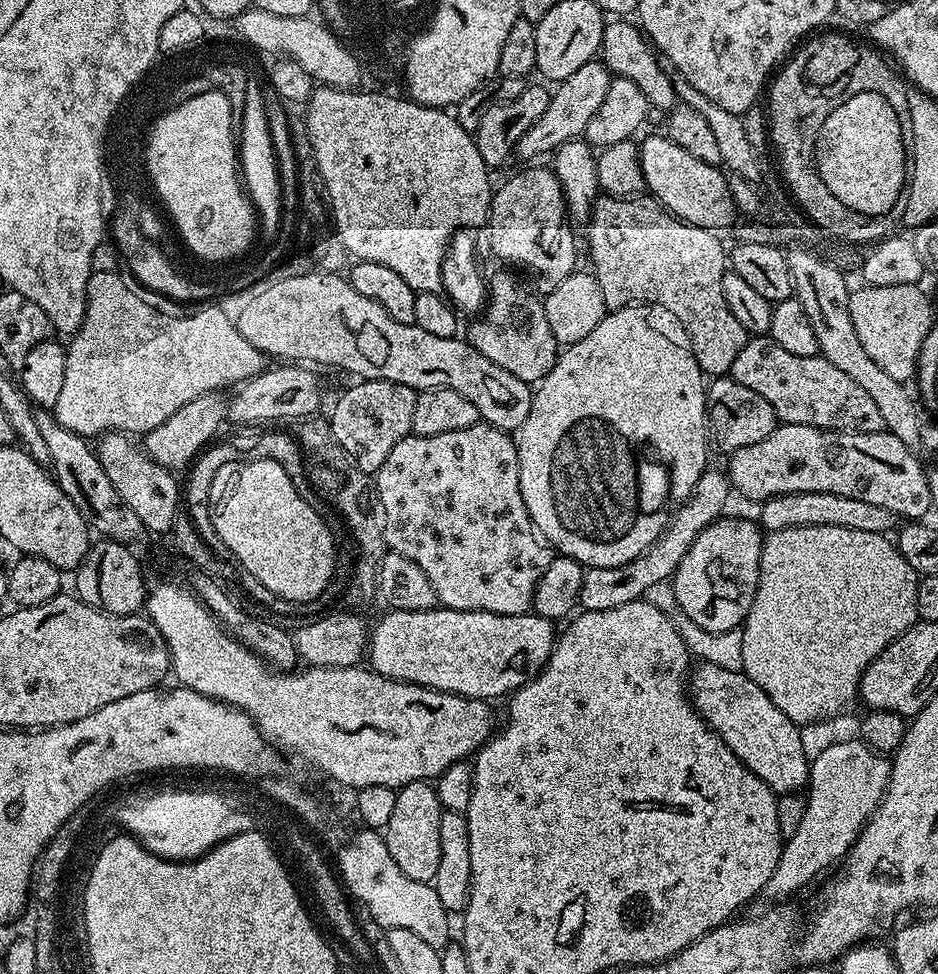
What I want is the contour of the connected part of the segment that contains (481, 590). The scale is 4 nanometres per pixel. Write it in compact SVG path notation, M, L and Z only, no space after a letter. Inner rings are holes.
M477 422L474 426L466 426L466 430L450 430L450 434L434 434L433 436L414 436L409 434L406 438L402 438L402 442L398 442L398 446L394 446L394 450L390 450L386 462L382 462L382 466L374 474L374 480L376 480L374 490L380 499L380 509L384 511L384 540L388 543L388 551L402 554L402 558L410 558L410 562L414 562L420 567L422 574L426 574L426 578L430 578L430 582L436 591L436 599L443 607L453 608L459 612L493 612L494 614L502 614L503 616L523 616L532 608L532 595L536 593L536 584L542 578L542 574L546 574L546 566L550 566L554 552L547 543L542 542L536 529L533 528L530 514L522 502L522 490L520 489L520 459L516 453L515 439L513 439L509 433L503 432L500 428L495 428L493 424Z

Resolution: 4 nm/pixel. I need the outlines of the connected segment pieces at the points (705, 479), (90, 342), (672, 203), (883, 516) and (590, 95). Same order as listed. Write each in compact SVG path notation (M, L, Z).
M704 471L700 481L687 493L688 501L676 513L671 513L668 527L641 556L622 566L584 569L579 603L583 611L614 610L614 606L626 606L626 602L643 598L646 590L654 586L654 582L662 582L676 575L676 568L682 562L682 558L686 558L686 550L690 550L694 538L698 538L698 534L706 526L721 519L725 511L724 503L728 500L728 492L730 493L728 477L723 471L712 471Z
M93 271L86 286L84 321L69 340L72 341L66 344L66 379L62 381L62 394L58 394L54 413L61 426L85 438L99 438L109 432L150 433L186 402L194 402L194 398L208 392L219 393L227 384L239 386L266 368L264 352L238 334L235 319L222 309L204 308L193 316L159 312L128 288L116 272Z
M663 134L648 136L644 141L641 139L638 147L645 189L672 215L696 228L713 230L728 228L738 219L725 173L717 165L694 158L690 150L682 150L682 146L670 142Z
M803 492L771 496L770 499L763 501L759 508L758 524L765 533L802 526L842 526L846 530L866 530L866 534L888 534L898 524L896 513L886 510L886 506L873 506L871 502L861 502L858 498L842 498L842 494Z
M592 59L586 62L579 70L574 70L570 78L559 81L551 93L546 110L542 118L522 134L522 138L517 142L514 152L518 157L532 162L535 156L544 156L555 153L556 150L571 140L579 140L584 135L587 124L590 123L590 117L598 110L602 98L606 98L606 90L610 86L613 77L610 75L608 68L599 59Z

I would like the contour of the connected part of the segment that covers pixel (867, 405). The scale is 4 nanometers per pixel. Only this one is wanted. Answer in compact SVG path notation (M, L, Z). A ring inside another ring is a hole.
M767 334L753 335L738 350L738 358L734 358L734 366L730 373L731 379L738 381L754 394L762 394L766 402L774 406L774 414L777 421L785 424L801 424L802 426L814 426L815 428L831 428L833 432L882 432L885 431L882 422L882 414L878 414L878 406L870 399L870 394L846 374L846 370L838 370L834 362L830 362L825 356L799 356L790 354L790 350L782 350L778 342L774 342Z

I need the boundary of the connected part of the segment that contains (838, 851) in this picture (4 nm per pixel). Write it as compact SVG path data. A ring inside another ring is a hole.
M840 740L837 744L828 744L817 756L811 757L808 765L808 782L806 785L806 814L802 814L802 822L798 822L798 830L783 841L780 850L780 861L770 874L770 882L766 882L763 895L780 896L776 898L792 898L799 888L804 888L819 872L824 872L832 863L843 861L852 843L860 837L864 823L874 814L879 806L884 791L888 788L888 779L892 766L887 755L875 752L863 740Z

